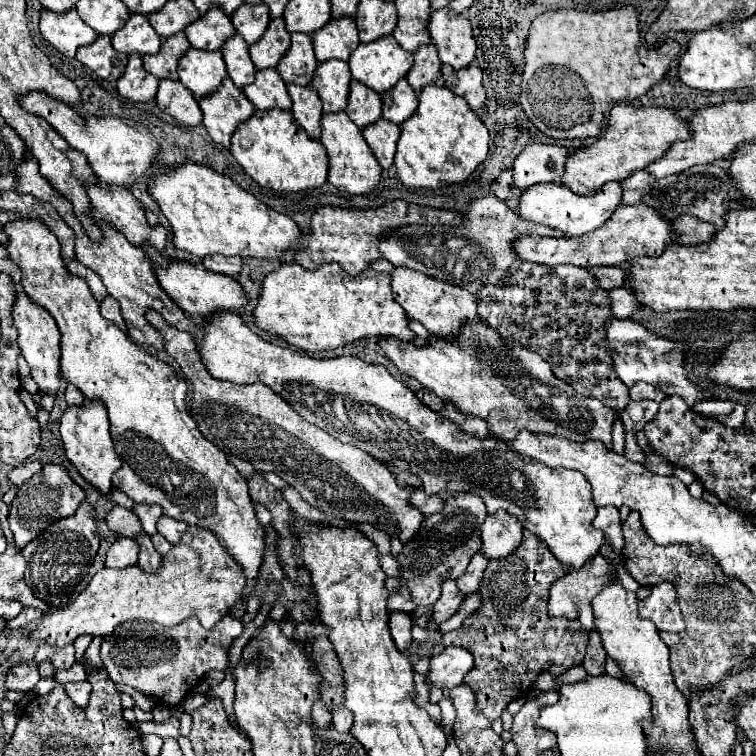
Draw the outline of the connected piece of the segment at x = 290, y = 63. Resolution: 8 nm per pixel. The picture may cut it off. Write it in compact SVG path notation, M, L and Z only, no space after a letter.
M291 34L291 46L287 54L277 64L277 72L285 82L293 82L299 86L305 86L311 82L317 68L317 58L313 52L311 36L305 34Z

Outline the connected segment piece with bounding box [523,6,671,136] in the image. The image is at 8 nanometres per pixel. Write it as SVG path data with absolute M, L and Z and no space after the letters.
M625 6L625 8L615 8L607 12L579 12L579 10L543 10L537 14L537 18L531 22L527 38L525 38L525 74L523 74L523 86L533 88L533 70L537 70L539 56L549 58L549 62L543 64L553 64L557 66L559 72L587 72L589 80L593 82L593 136L601 134L603 128L603 118L607 110L613 104L637 98L645 94L653 84L663 80L667 68L669 68L669 58L661 54L657 48L649 48L641 44L639 38L639 14L637 8Z

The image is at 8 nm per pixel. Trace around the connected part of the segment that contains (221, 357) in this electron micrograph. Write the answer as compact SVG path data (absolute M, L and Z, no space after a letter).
M219 310L215 318L203 322L201 328L205 336L197 350L213 378L231 380L237 384L263 382L265 386L281 394L281 398L287 400L293 406L293 410L307 422L329 432L345 444L353 444L359 450L369 452L373 458L381 462L389 462L399 470L407 470L419 476L423 480L423 490L427 496L437 494L441 500L447 500L457 492L477 494L485 502L489 514L497 510L507 510L509 514L519 518L521 526L537 534L563 566L581 568L587 560L599 554L601 546L607 544L603 532L593 528L597 506L593 506L591 486L585 480L585 476L581 476L575 470L551 470L537 460L527 460L511 448L501 448L507 444L497 438L479 440L461 432L461 428L455 422L441 418L437 412L423 406L407 386L403 386L385 370L385 366L371 366L353 356L315 360L289 346L269 344L261 336L251 332L237 312L229 310Z

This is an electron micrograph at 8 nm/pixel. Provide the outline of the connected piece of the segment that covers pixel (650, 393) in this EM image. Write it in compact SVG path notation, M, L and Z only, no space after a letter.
M637 382L631 390L629 390L629 396L631 396L631 400L653 400L653 402L663 402L665 398L667 398L667 394L665 392L661 392L661 390L657 390L655 386L649 386L649 384L645 384L645 382Z

